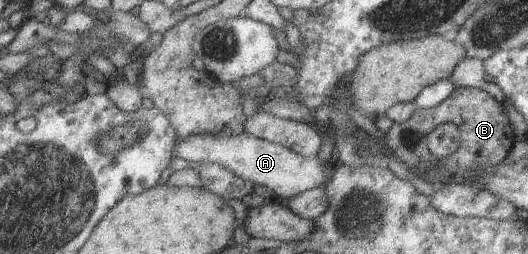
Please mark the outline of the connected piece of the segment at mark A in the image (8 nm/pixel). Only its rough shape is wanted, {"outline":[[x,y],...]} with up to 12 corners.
{"outline":[[244,130],[189,134],[178,158],[217,164],[283,202],[328,182],[328,162]]}

